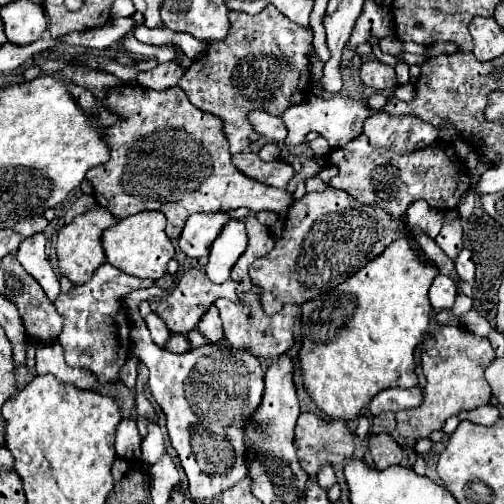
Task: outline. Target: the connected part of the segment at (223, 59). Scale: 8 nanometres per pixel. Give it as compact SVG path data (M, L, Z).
M268 4L260 14L244 14L230 12L230 32L224 40L216 40L208 46L204 58L192 62L192 66L184 72L178 86L188 94L196 108L212 112L214 116L224 120L224 132L230 142L230 152L242 152L250 146L250 134L254 132L248 114L254 110L264 110L268 114L280 116L290 106L302 104L310 94L310 50L312 50L312 28L300 26L288 20L274 4Z

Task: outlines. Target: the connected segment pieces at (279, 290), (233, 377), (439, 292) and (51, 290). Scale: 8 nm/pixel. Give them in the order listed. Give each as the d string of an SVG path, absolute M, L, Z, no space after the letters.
M326 188L320 192L308 192L302 200L294 202L288 208L282 238L276 240L276 246L270 254L258 258L250 266L250 278L264 290L262 304L268 314L276 314L284 304L304 304L320 294L336 288L338 284L346 282L352 274L362 270L366 262L376 258L384 252L388 244L398 238L408 236L404 222L396 218L388 218L384 210L376 210L374 206L364 206L356 202L350 194L338 188Z
M134 310L128 312L128 318L132 322L132 352L146 364L150 370L150 380L148 386L156 398L156 402L162 406L164 416L166 416L166 428L168 436L172 442L172 448L176 450L182 468L188 476L188 492L190 498L196 502L208 502L216 498L220 492L232 488L238 484L242 478L248 476L248 446L246 446L246 430L254 426L252 418L254 412L262 404L262 394L264 394L264 372L252 354L244 350L236 350L228 346L226 342L216 342L208 344L196 350L188 350L186 358L182 354L172 354L170 350L157 346L150 338L148 326L144 318Z
M434 280L430 286L430 304L436 312L440 310L450 310L454 300L456 300L456 284L452 280Z
M42 232L36 236L24 238L20 242L16 258L24 266L24 270L30 276L34 276L34 280L44 288L46 296L50 300L56 300L56 296L60 294L60 284L58 284L58 278L56 278L54 268L50 264L50 258L46 256L44 244L46 244L46 240L44 240Z

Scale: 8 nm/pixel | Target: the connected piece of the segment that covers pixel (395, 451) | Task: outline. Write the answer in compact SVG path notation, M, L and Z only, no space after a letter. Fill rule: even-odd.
M372 434L368 446L378 470L386 470L392 464L400 464L404 458L400 444L390 434Z

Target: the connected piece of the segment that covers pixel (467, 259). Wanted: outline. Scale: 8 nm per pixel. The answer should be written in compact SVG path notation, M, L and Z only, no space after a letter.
M462 248L460 254L456 256L456 270L458 270L458 276L468 282L468 284L475 284L475 272L476 266L474 260L472 260L472 252L468 248Z

